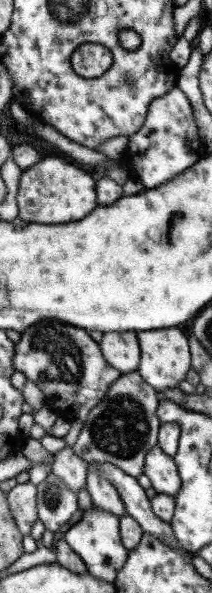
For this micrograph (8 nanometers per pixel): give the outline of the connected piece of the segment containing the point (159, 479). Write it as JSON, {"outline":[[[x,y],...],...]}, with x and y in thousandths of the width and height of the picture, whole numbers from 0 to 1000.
{"outline":[[[750,752],[703,755],[679,769],[670,799],[712,815],[736,831],[825,840],[849,823],[849,808],[811,771],[778,766]]]}

